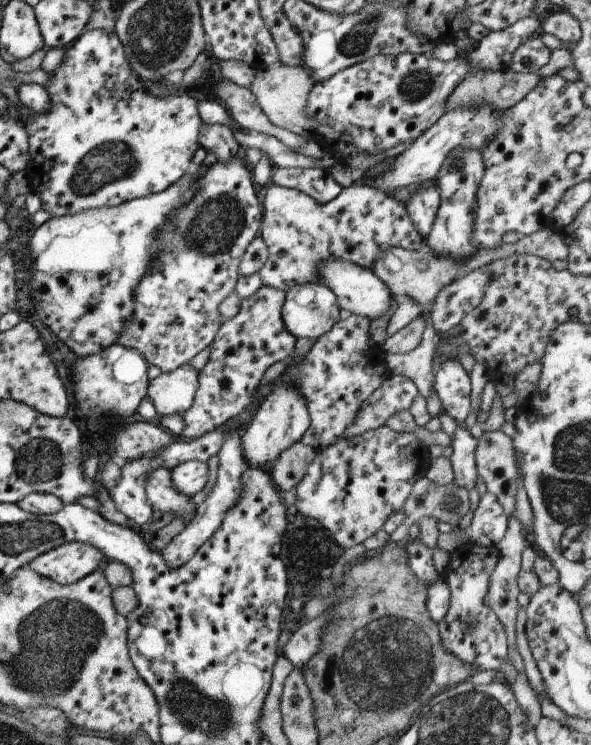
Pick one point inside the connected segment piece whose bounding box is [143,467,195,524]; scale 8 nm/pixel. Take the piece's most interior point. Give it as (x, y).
(162, 495)

